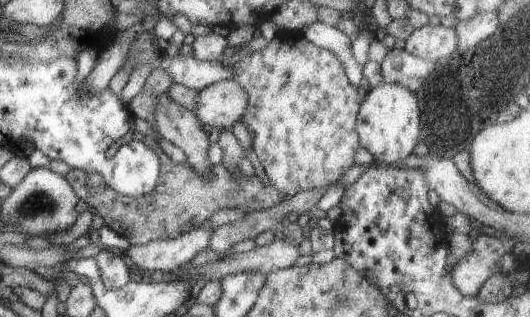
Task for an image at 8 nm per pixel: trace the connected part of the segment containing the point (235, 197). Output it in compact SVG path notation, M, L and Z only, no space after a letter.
M157 148L157 150L159 150L157 156L159 156L159 162L161 162L161 174L159 174L157 186L149 194L141 194L138 197L119 194L111 186L108 186L101 174L88 173L79 169L71 169L65 176L78 198L84 200L91 208L95 208L97 214L103 218L105 226L127 238L131 245L144 245L147 242L153 242L153 240L177 238L193 230L193 228L199 228L205 220L209 220L213 214L218 213L221 209L239 208L239 210L243 210L245 213L249 211L261 211L271 208L271 206L277 206L277 204L281 204L286 199L285 194L281 194L276 186L273 186L271 183L263 184L257 175L253 176L253 178L248 178L242 174L235 174L233 176L233 174L229 174L225 170L223 164L219 164L211 168L213 174L209 174L207 178L203 178L187 162L175 163L169 155L161 152L161 148Z

